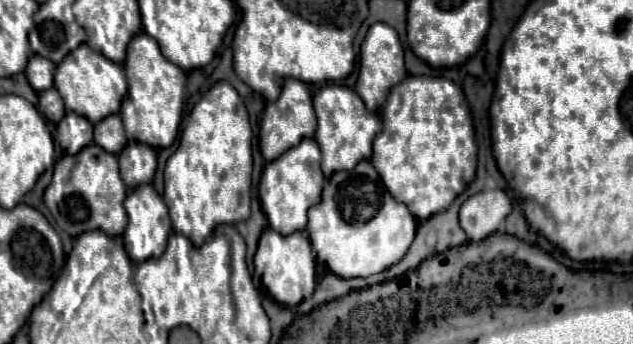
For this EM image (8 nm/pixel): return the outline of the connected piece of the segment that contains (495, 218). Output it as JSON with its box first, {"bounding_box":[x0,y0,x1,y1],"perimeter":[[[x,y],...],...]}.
{"bounding_box":[460,190,512,242],"perimeter":[[[482,190],[460,206],[460,226],[468,240],[480,242],[494,234],[510,212],[512,204],[504,190]]]}

